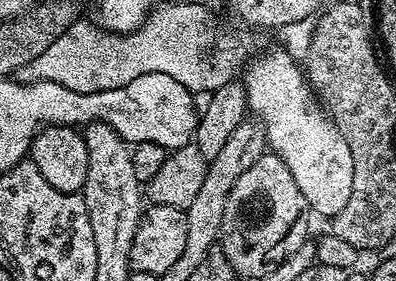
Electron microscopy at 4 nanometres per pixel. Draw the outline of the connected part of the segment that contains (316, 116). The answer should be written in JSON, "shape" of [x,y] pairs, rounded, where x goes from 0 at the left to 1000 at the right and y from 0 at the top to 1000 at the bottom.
{"shape":[[[722,171],[679,174],[616,235],[614,299],[629,356],[626,399],[669,448],[677,527],[725,580],[725,609],[735,609],[755,680],[765,680],[783,747],[813,758],[821,779],[856,765],[876,737],[876,708],[886,708],[886,637],[896,637],[886,523],[876,523],[876,495],[856,480],[801,356],[763,235]]]}

